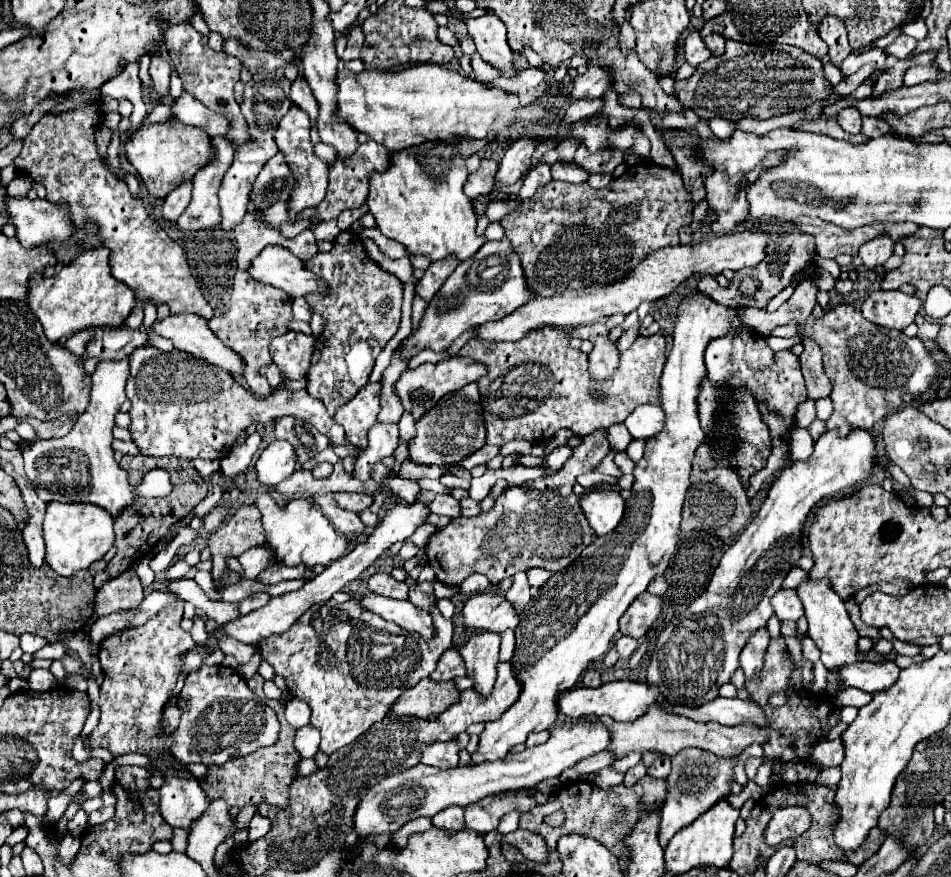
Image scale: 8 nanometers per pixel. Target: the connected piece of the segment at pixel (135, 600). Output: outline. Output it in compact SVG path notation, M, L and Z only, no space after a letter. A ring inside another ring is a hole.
M126 569L122 575L106 581L96 593L96 613L110 615L120 609L134 609L142 603L144 591L134 569Z

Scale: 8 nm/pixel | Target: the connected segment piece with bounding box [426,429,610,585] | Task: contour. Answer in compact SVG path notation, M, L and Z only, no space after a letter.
M606 429L594 431L592 435L580 437L580 443L572 449L572 457L554 475L546 475L518 487L508 487L496 499L494 507L488 513L480 513L470 519L466 517L452 519L444 529L436 531L426 545L426 557L436 571L436 579L446 585L460 585L462 579L466 579L468 575L484 573L490 579L490 583L498 583L530 567L544 567L550 573L556 573L568 567L592 543L592 535L594 535L594 531L588 527L588 521L580 509L578 497L572 491L572 483L580 473L592 471L608 453L610 453L610 441L606 437Z

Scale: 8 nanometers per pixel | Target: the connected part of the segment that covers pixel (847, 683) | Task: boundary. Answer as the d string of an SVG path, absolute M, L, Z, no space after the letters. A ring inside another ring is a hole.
M894 661L888 663L854 663L840 669L838 675L828 673L828 691L838 691L840 687L858 687L862 691L874 693L888 689L898 679L900 667Z

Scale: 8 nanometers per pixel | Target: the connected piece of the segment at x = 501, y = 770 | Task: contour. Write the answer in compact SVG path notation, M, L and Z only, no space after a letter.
M592 717L588 723L568 723L556 727L546 743L524 749L522 753L516 755L508 755L502 761L484 761L478 765L454 767L444 771L420 763L402 773L384 777L380 783L372 785L354 811L354 829L360 837L372 833L394 833L412 819L434 817L444 807L452 805L466 807L488 795L534 787L544 779L558 777L564 769L576 765L580 759L604 751L608 743L610 743L608 729Z

